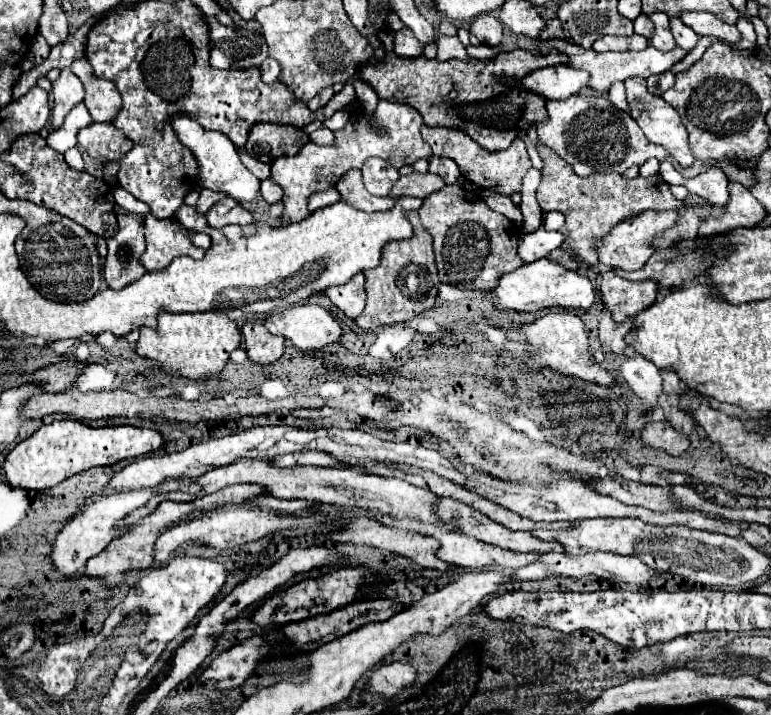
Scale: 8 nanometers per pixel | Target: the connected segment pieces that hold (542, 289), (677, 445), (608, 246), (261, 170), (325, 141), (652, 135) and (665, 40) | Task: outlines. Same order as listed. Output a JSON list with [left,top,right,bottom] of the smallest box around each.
[[493,257,595,311],[641,421,689,455],[599,209,683,271],[237,148,271,179],[309,127,333,145],[624,77,695,169],[649,13,677,51]]

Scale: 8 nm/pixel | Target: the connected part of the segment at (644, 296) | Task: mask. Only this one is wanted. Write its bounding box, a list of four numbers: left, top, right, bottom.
[601,271,659,321]

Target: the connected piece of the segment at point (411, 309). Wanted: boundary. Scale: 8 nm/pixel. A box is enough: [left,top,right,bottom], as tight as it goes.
[355,213,441,331]

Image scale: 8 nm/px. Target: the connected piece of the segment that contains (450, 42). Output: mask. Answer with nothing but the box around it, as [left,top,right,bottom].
[435,35,469,61]

